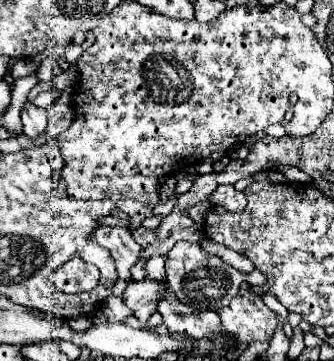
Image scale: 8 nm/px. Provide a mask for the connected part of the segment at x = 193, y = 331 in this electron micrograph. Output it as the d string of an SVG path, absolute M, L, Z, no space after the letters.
M170 290L162 292L158 312L164 318L164 326L172 334L186 334L190 338L216 338L226 334L220 316L216 312L212 310L196 312L196 308L178 302Z

